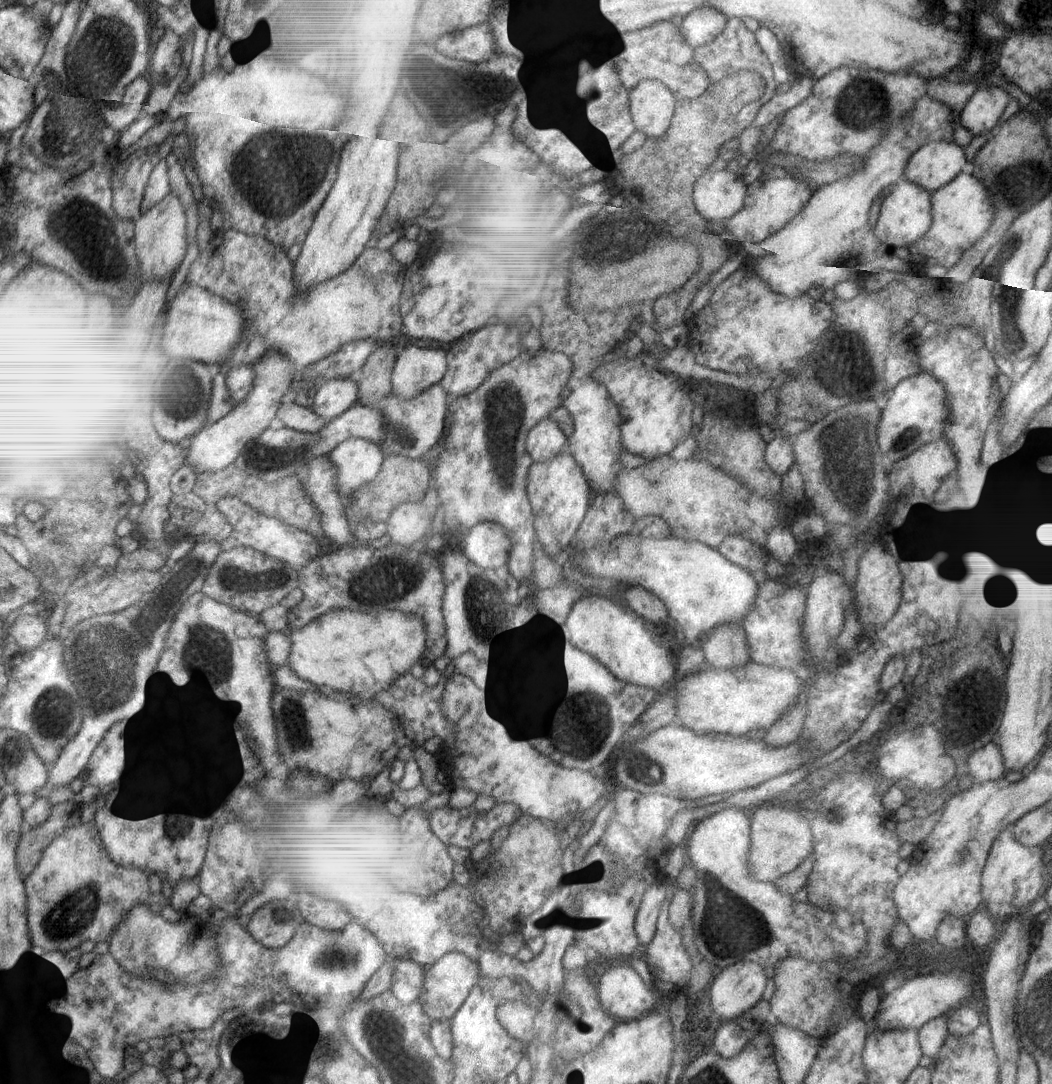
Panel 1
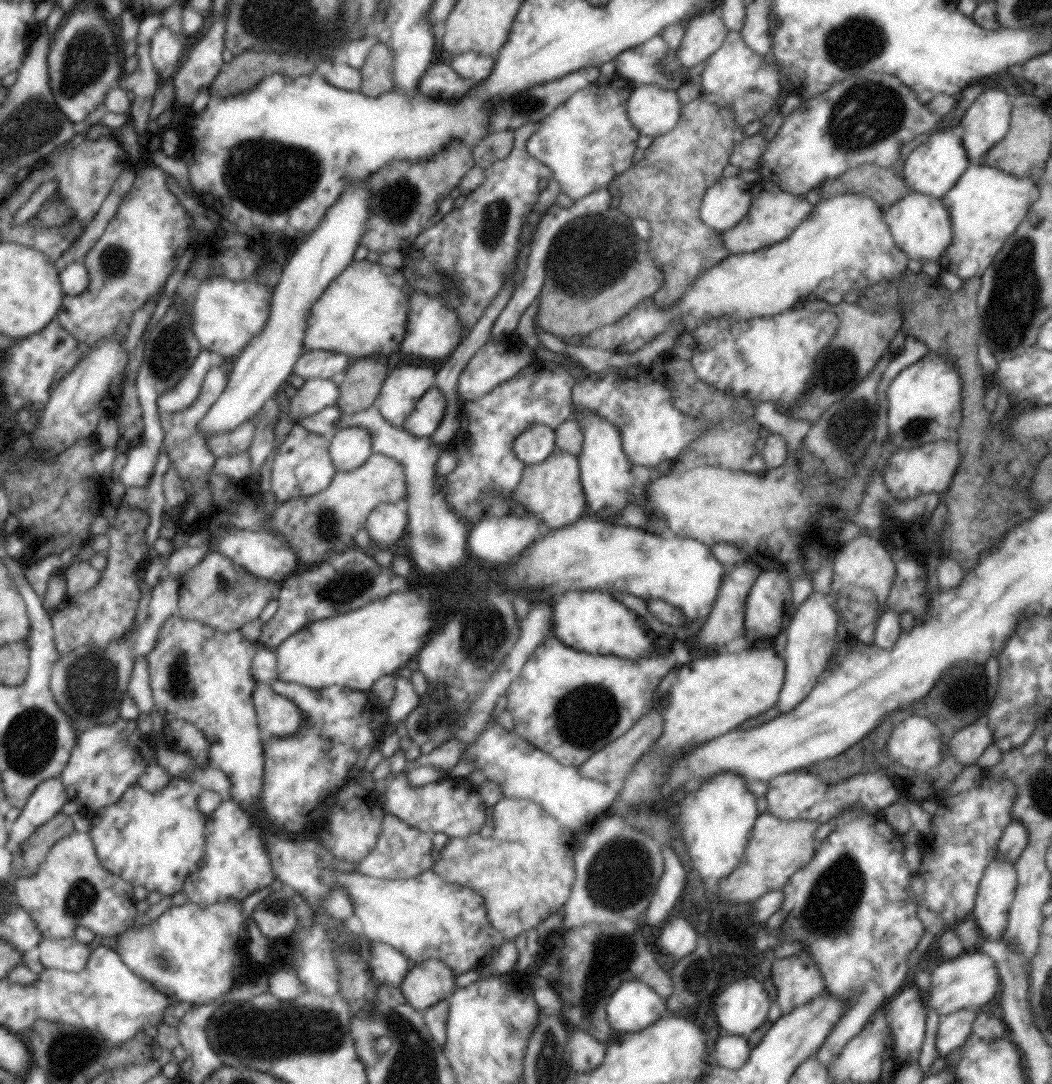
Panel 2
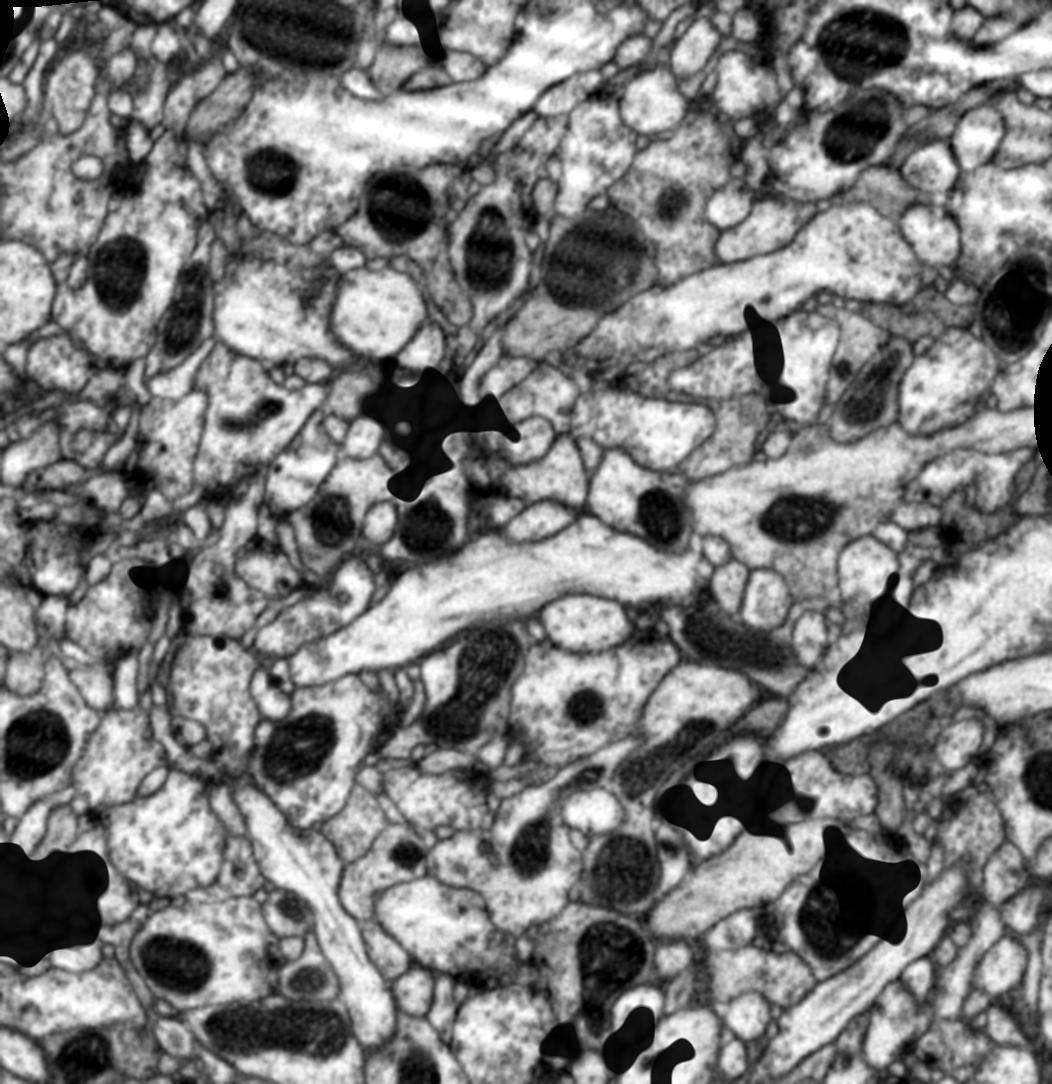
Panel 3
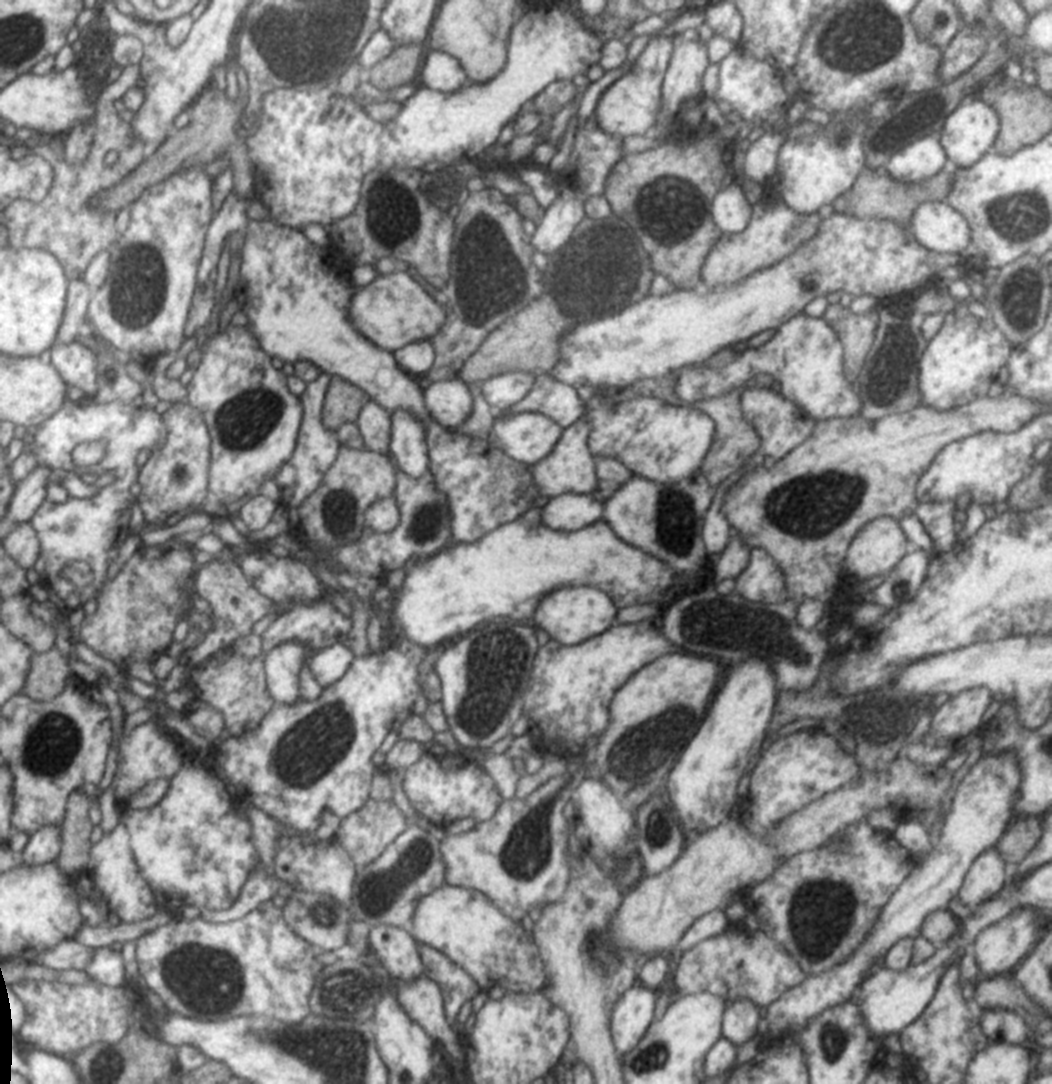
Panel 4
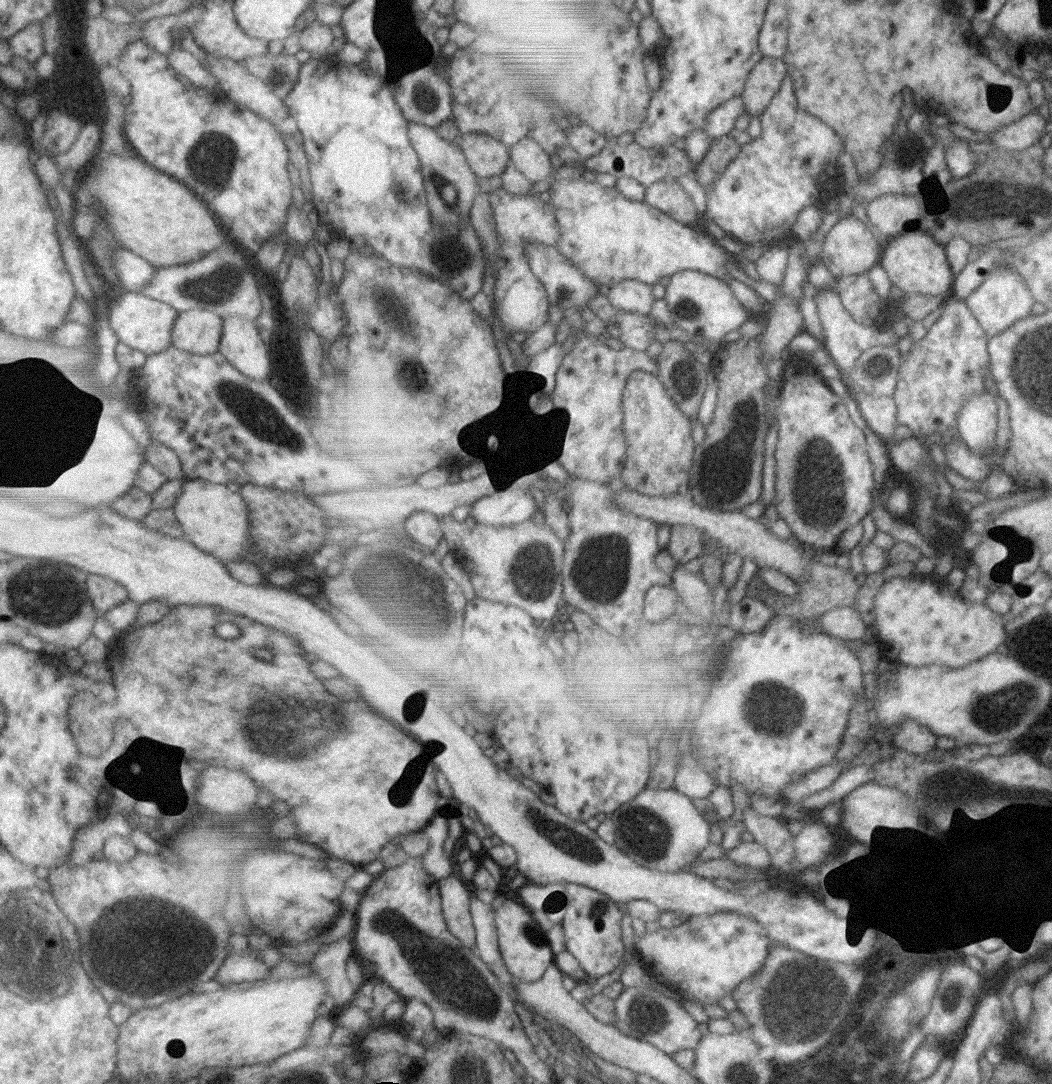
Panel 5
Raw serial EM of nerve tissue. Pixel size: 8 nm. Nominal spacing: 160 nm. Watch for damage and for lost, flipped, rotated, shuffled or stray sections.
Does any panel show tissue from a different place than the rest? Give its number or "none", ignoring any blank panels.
5

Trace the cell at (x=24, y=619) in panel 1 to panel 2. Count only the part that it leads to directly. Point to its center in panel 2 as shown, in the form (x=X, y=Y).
(x=11, y=662)

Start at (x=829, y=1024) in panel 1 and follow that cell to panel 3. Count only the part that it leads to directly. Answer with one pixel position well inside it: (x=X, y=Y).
(x=784, y=979)

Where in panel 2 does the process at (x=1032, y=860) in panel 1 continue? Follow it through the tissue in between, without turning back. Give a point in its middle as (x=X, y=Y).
(x=997, y=890)

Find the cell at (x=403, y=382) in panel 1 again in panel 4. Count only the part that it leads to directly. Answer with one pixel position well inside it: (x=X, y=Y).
(x=409, y=445)

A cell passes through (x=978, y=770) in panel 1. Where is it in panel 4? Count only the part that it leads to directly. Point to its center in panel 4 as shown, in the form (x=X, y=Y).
(x=955, y=723)

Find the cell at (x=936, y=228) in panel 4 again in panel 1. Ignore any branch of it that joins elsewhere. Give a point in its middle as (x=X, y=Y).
(x=905, y=215)

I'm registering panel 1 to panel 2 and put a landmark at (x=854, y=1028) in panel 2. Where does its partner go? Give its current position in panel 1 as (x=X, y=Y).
(x=848, y=1023)

